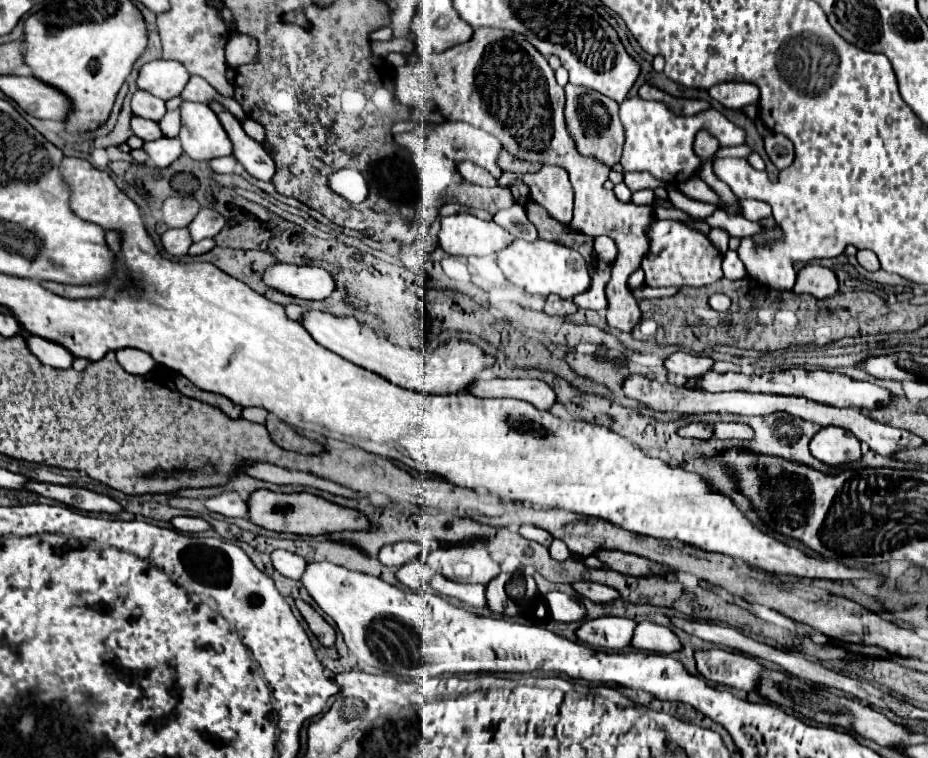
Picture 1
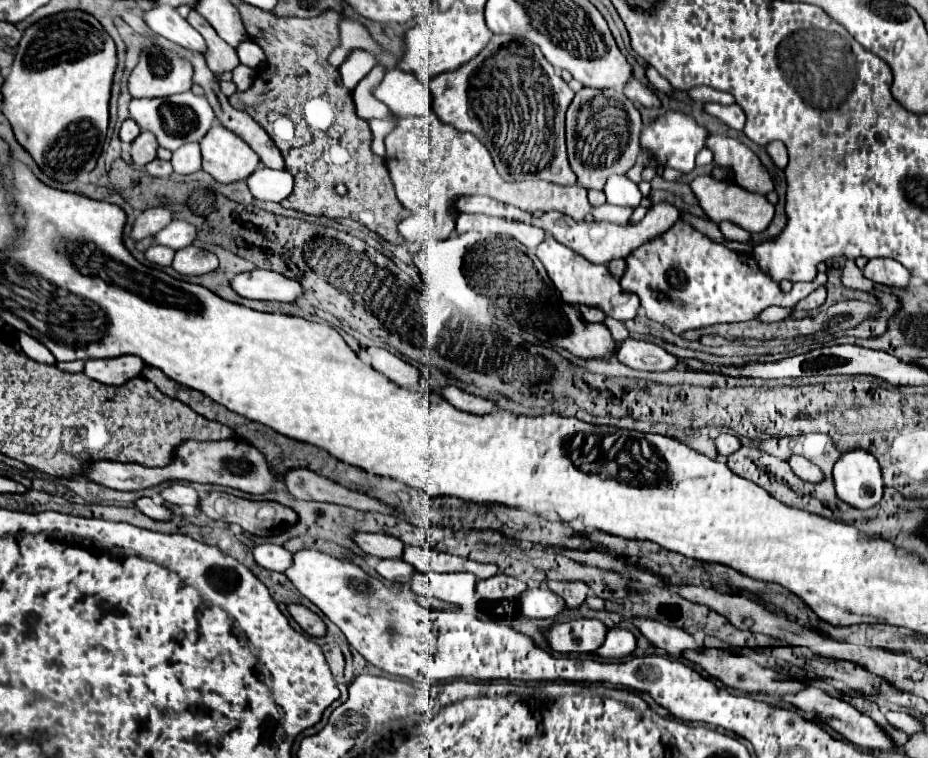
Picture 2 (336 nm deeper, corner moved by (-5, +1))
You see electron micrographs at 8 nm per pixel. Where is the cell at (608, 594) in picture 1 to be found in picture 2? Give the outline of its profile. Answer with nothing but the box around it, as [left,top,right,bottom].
[546,581,588,609]

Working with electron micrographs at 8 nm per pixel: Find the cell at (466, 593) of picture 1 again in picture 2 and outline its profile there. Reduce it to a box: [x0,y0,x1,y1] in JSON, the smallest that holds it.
[412,571,476,605]

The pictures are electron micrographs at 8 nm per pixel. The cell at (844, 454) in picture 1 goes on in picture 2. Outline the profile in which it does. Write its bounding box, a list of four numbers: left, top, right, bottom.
[834,449,882,509]

